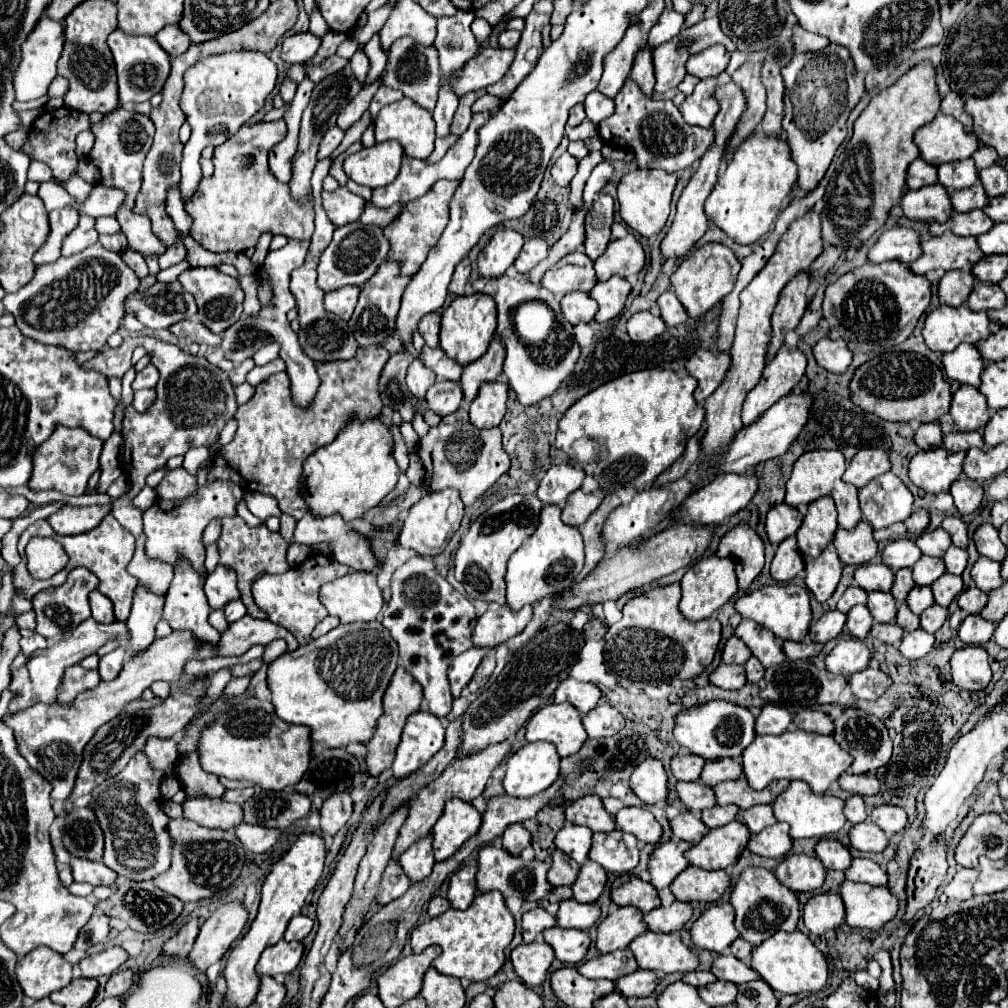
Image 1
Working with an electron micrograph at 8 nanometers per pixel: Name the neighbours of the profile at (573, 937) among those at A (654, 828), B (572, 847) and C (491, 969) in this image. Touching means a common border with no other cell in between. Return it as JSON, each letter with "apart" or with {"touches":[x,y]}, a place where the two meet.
{"A":"apart","B":"apart","C":"apart"}

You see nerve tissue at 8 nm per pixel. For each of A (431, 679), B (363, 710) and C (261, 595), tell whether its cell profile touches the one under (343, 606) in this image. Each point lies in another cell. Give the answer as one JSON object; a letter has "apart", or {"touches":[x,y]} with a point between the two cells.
{"A":{"touches":[380,611]},"B":{"touches":[360,622]},"C":{"touches":[321,587]}}

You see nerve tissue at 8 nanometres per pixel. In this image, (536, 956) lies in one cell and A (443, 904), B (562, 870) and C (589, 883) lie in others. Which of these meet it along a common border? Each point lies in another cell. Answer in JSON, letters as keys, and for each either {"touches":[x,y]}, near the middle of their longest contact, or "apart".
{"A":"apart","B":"apart","C":"apart"}

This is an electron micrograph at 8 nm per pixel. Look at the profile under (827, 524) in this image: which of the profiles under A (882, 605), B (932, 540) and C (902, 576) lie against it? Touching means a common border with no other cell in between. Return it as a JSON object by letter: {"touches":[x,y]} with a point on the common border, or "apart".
{"A":"apart","B":"apart","C":"apart"}

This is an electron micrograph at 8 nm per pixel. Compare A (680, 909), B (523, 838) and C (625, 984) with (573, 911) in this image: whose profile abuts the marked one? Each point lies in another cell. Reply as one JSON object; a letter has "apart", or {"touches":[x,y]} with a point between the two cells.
{"A":"apart","B":"apart","C":"apart"}

